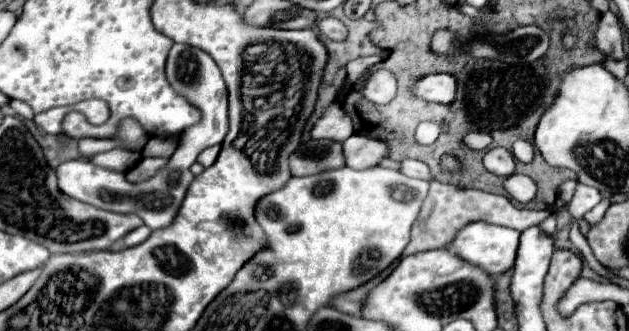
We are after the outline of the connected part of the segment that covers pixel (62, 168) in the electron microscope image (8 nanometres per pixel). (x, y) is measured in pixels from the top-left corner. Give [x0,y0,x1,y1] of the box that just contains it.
[55,124,203,230]

